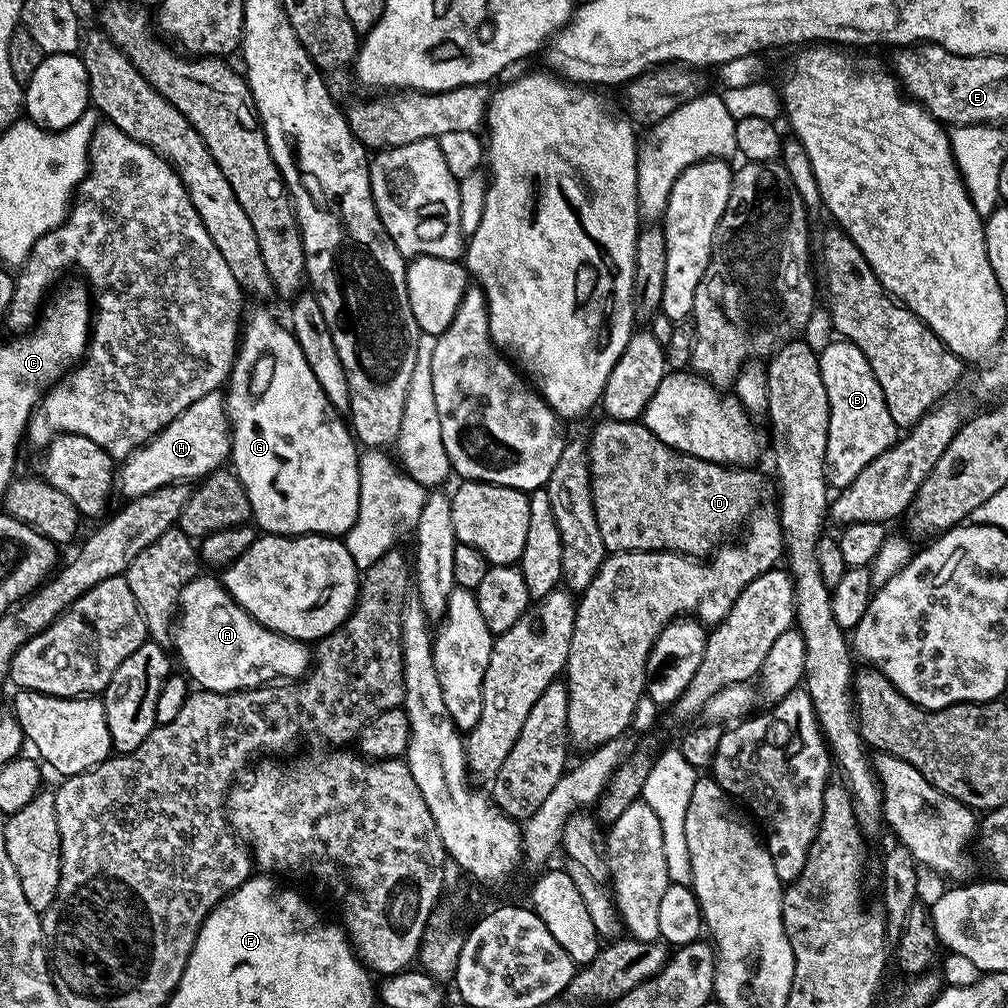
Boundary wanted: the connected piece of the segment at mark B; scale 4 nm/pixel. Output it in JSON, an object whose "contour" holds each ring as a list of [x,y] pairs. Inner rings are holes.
{"contour":[[[848,344],[848,364],[821,363],[822,386],[826,386],[828,399],[828,441],[824,470],[828,483],[843,486],[854,482],[878,454],[882,454],[898,439],[898,429],[886,402],[882,398],[882,388],[874,378],[874,370],[866,362],[866,356],[858,346]]]}

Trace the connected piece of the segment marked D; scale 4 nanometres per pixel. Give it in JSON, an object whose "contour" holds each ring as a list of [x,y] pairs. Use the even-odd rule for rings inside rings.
{"contour":[[[604,418],[601,421],[601,424],[592,432],[592,441],[590,439],[587,441],[586,455],[592,466],[592,501],[594,502],[594,514],[598,518],[598,530],[602,534],[602,542],[609,553],[681,552],[684,556],[704,558],[725,539],[725,537],[723,538],[724,532],[732,532],[736,527],[739,529],[747,521],[748,517],[757,511],[759,504],[756,503],[763,498],[768,484],[758,473],[752,472],[756,470],[741,470],[736,466],[725,466],[723,464],[715,464],[712,460],[694,458],[693,456],[689,456],[687,452],[676,452],[670,446],[663,444],[643,422],[614,420],[611,418]]]}

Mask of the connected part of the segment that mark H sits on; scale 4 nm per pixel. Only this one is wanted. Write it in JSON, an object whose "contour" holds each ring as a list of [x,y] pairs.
{"contour":[[[219,391],[198,398],[178,418],[153,436],[148,443],[136,448],[129,456],[123,457],[118,468],[118,488],[128,498],[145,496],[167,484],[199,481],[217,471],[220,464],[229,459],[232,450],[232,434],[226,400]]]}

